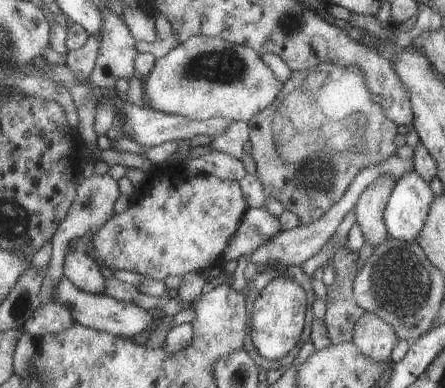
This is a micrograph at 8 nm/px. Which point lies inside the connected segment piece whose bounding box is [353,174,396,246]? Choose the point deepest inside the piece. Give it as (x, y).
(369, 210)

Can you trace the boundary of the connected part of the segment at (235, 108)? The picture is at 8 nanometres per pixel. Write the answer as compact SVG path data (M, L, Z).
M190 36L156 60L144 78L144 107L185 116L190 120L228 118L248 122L280 95L284 83L249 46L232 44L210 36Z

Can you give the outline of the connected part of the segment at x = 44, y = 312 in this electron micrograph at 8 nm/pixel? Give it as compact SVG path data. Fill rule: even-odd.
M52 301L40 307L40 310L28 321L25 330L40 339L48 334L66 332L76 323L70 306Z

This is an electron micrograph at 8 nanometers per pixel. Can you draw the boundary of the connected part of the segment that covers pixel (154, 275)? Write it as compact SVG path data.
M165 163L149 168L150 179L136 198L128 200L125 211L118 213L95 237L93 257L104 268L130 270L153 280L168 276L184 276L188 272L200 272L216 267L223 260L224 250L238 232L242 216L246 212L247 199L239 181L220 180L208 174L186 176L175 163Z

